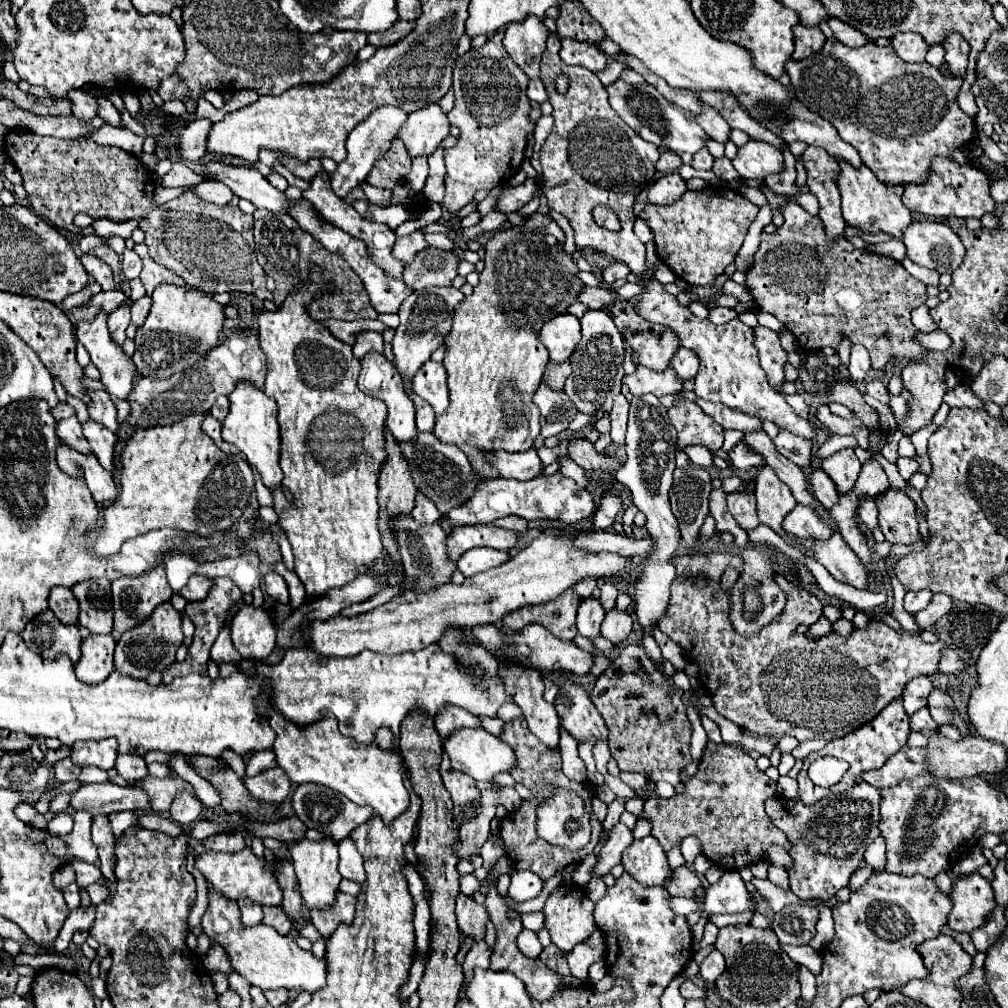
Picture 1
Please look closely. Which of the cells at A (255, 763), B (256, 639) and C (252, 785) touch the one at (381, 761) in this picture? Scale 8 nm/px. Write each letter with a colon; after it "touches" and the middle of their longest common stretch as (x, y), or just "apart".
A: touches (276, 756)
B: apart
C: touches (285, 773)

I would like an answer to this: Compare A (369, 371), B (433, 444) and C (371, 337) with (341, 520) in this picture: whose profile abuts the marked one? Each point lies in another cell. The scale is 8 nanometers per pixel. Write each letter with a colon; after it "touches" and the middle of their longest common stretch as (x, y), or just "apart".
A: touches (377, 398)
B: touches (408, 467)
C: touches (354, 354)

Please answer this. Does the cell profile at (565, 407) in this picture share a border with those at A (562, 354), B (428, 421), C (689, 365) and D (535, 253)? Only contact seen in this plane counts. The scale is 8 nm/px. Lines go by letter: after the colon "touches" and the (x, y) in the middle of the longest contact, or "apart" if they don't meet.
A: apart
B: apart
C: apart
D: touches (539, 415)

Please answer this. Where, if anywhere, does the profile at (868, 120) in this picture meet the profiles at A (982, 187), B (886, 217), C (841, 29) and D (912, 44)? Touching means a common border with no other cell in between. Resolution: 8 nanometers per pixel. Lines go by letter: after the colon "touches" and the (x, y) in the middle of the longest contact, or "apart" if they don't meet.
A: touches (928, 170)
B: touches (879, 176)
C: touches (849, 45)
D: touches (902, 58)

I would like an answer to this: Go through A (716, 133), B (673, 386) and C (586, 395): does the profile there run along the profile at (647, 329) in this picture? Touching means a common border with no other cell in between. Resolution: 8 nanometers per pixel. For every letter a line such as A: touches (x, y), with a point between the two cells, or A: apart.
A: apart
B: touches (653, 369)
C: touches (620, 333)

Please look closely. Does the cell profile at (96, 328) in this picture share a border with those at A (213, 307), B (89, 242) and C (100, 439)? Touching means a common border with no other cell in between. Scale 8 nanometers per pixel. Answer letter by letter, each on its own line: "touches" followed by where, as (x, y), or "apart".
A: touches (135, 364)
B: apart
C: apart

